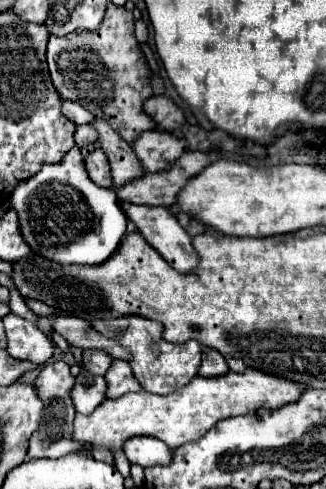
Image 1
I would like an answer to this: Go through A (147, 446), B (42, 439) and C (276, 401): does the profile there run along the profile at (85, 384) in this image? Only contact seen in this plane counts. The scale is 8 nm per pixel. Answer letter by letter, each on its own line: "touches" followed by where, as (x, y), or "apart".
A: apart
B: touches (71, 398)
C: touches (93, 410)

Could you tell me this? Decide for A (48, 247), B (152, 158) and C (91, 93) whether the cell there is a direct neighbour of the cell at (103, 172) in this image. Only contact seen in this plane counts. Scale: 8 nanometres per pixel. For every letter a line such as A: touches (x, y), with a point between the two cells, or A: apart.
A: touches (91, 179)
B: apart
C: apart

